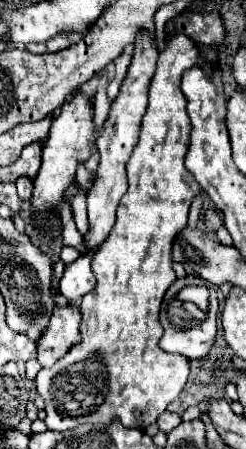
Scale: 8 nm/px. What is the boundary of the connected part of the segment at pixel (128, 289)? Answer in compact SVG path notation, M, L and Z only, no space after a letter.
M175 32L171 40L167 40L167 48L159 54L157 70L149 86L149 106L143 116L139 144L135 146L131 160L127 164L129 190L121 198L121 204L117 208L117 222L109 238L93 254L91 266L97 284L93 292L85 294L81 300L83 338L51 368L41 368L33 380L37 394L45 400L47 430L69 432L79 424L91 422L107 426L113 420L121 420L121 424L127 428L145 430L149 424L157 422L157 416L165 412L165 408L181 394L187 382L189 360L181 354L169 354L159 348L159 340L163 336L159 310L167 288L177 278L171 260L171 246L175 234L181 232L181 228L185 228L191 200L201 192L201 186L197 184L193 174L185 168L185 154L189 148L191 130L189 116L185 112L187 102L179 84L183 72L193 66L209 68L207 64L201 62L195 44L191 40L185 40L185 36L177 36Z

